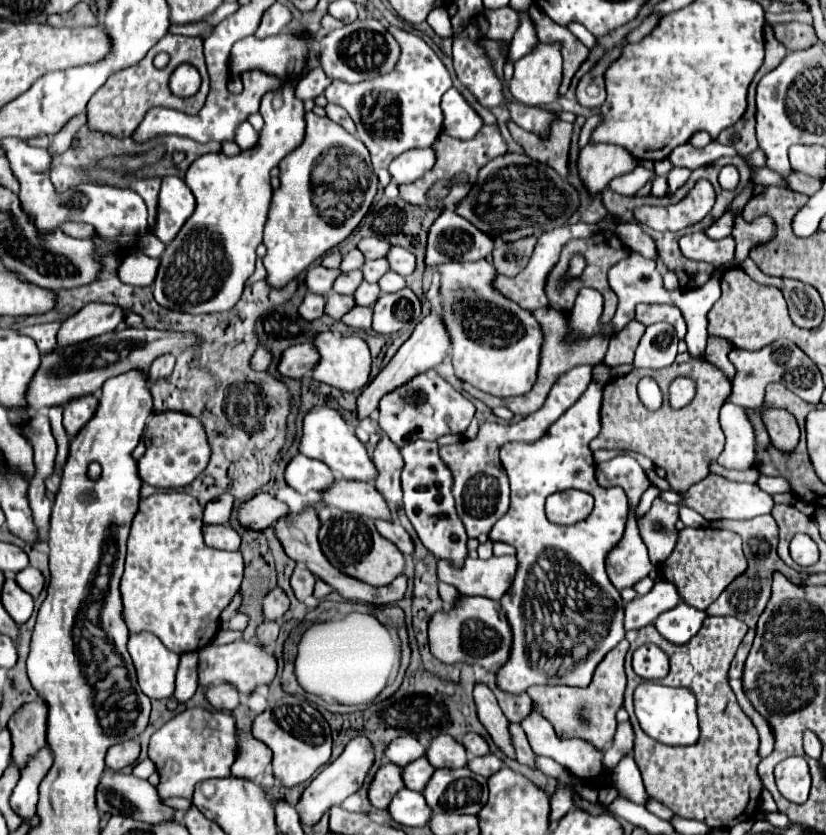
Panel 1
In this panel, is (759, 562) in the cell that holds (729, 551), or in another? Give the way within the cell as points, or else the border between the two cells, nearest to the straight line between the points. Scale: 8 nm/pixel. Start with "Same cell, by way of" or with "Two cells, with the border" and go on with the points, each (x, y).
Two cells, with the border (705, 610), (749, 566), (749, 560), (746, 559), (746, 555), (743, 552), (741, 537), (734, 532), (728, 531)

